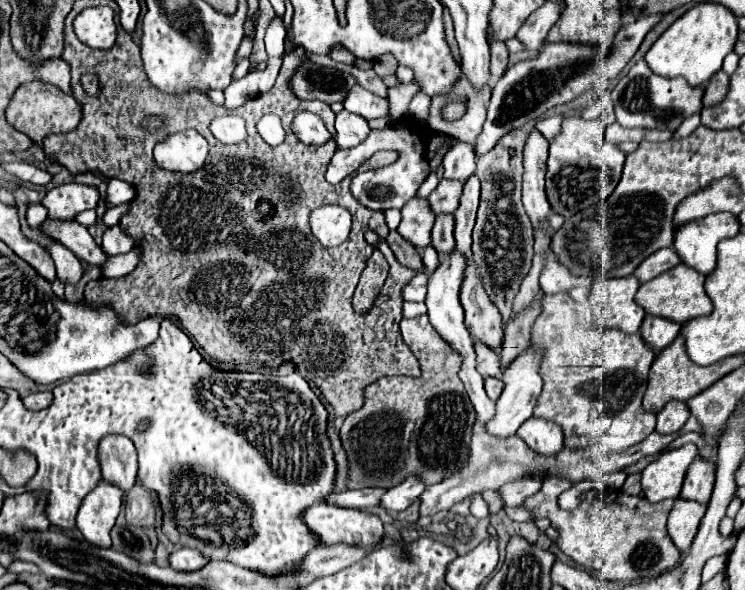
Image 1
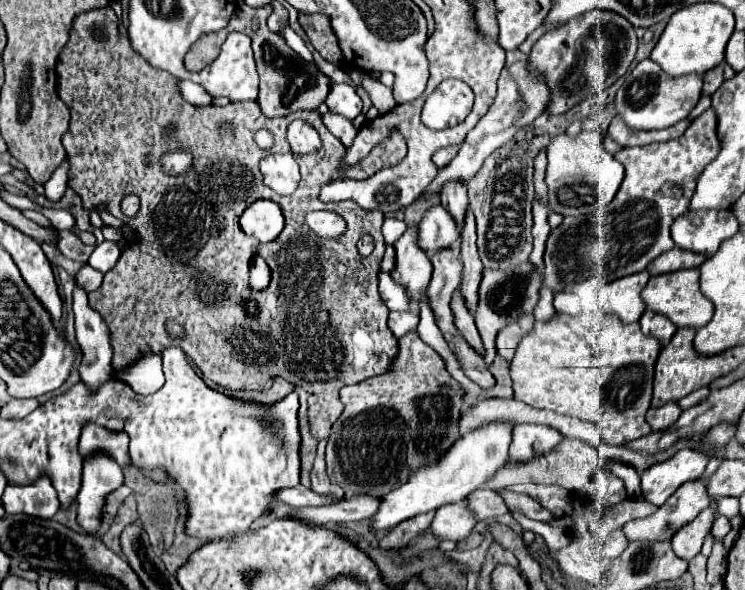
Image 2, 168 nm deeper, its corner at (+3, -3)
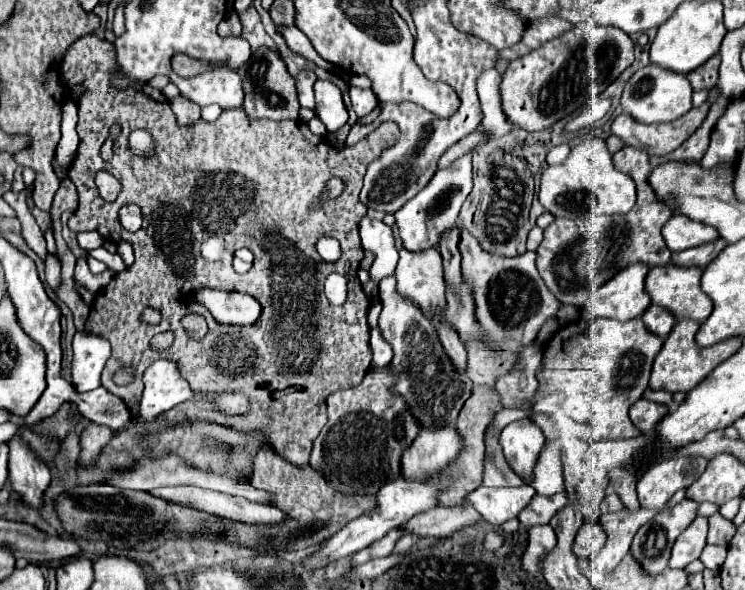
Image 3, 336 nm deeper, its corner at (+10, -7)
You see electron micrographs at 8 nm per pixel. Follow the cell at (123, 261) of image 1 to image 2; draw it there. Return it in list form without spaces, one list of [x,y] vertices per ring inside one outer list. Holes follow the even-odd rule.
[[[83,265],[79,269],[79,273],[75,275],[75,283],[79,283],[81,289],[85,289],[87,293],[99,289],[101,281],[103,281],[103,273],[99,273],[97,269],[93,269],[91,265]]]

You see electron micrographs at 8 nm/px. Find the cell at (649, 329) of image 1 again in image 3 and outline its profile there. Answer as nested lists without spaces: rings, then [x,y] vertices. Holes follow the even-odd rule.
[[[650,305],[650,307],[644,311],[642,321],[646,323],[648,331],[652,331],[654,335],[658,335],[660,339],[666,339],[668,333],[670,333],[670,329],[672,329],[674,323],[676,323],[676,319],[674,319],[666,309],[662,309],[662,307],[658,307],[658,305]]]

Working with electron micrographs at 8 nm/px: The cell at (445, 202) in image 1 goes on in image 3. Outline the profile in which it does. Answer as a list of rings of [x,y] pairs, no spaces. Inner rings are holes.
[[[400,251],[394,275],[398,291],[414,299],[428,315],[446,305],[442,257],[438,251]]]

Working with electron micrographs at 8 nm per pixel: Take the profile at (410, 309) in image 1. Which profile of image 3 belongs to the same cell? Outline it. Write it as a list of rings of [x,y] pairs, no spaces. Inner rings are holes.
[[[374,327],[374,329],[372,329],[370,345],[372,345],[372,353],[374,353],[372,369],[382,367],[382,365],[388,365],[388,363],[392,361],[392,357],[394,357],[394,349],[392,349],[392,345],[382,337],[380,327]]]

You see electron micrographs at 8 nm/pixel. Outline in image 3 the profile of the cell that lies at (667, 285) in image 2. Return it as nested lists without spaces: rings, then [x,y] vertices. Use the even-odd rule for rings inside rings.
[[[672,263],[662,267],[650,267],[646,275],[646,293],[650,295],[654,305],[668,309],[676,319],[692,319],[702,323],[712,313],[712,299],[700,289],[700,275],[702,269],[698,267],[678,267]]]

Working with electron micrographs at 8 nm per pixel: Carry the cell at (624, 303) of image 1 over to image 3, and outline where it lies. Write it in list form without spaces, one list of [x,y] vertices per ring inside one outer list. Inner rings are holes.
[[[634,263],[604,283],[596,293],[594,313],[618,321],[640,317],[650,305],[650,297],[644,293],[644,277],[648,269],[650,267],[644,263]]]

